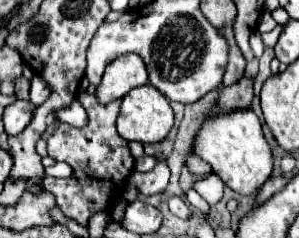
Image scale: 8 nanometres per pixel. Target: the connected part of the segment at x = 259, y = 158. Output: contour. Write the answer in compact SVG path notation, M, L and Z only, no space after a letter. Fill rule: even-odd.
M250 108L212 114L210 118L206 118L194 136L192 152L208 162L212 172L238 194L256 194L272 172L270 146L264 140L258 116Z

